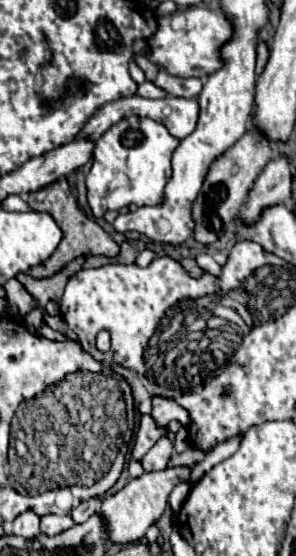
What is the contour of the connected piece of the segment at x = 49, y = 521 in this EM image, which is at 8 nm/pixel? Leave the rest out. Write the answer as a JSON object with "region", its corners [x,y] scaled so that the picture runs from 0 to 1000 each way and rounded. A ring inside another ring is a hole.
{"region":[[[162,924],[142,932],[142,957],[162,964],[189,964],[189,960],[203,960],[243,946],[250,946],[250,935],[236,924],[203,924],[203,928]]]}

